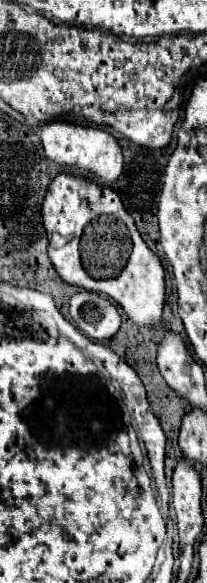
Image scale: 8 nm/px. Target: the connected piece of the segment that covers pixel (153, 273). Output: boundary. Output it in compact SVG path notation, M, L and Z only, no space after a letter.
M58 173L42 203L42 223L48 235L60 233L64 237L74 237L62 247L48 249L54 269L66 283L108 295L138 325L154 325L162 319L162 263L140 237L134 219L112 187L98 185L96 181L76 177L72 173Z

